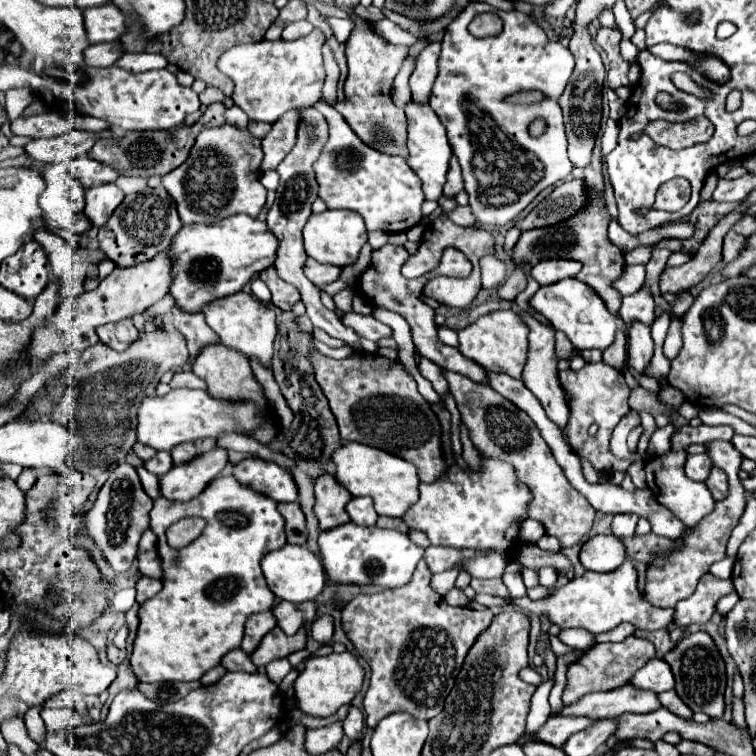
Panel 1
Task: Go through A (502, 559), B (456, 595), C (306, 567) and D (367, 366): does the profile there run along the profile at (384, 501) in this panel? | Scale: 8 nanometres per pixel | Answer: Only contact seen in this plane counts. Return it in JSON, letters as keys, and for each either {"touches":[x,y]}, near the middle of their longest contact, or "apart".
{"A":{"touches":[415,502]},"B":"apart","C":"apart","D":{"touches":[376,447]}}

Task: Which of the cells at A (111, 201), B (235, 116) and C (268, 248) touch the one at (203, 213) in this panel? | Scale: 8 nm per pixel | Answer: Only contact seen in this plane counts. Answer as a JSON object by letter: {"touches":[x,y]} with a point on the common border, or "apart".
{"A":"apart","B":{"touches":[235,126]},"C":{"touches":[222,219]}}

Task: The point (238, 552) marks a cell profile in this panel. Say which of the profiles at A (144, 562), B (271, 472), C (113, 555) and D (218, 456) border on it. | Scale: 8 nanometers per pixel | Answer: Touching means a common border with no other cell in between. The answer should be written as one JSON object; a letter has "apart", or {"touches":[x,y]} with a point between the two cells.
{"A":{"touches":[160,563]},"B":{"touches":[251,488]},"C":{"touches":[149,512]},"D":{"touches":[192,497]}}

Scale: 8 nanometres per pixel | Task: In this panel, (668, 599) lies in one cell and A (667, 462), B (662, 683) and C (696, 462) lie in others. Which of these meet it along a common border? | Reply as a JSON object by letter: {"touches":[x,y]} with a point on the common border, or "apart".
{"A":{"touches":[704,517]},"B":"apart","C":{"touches":[709,459]}}

